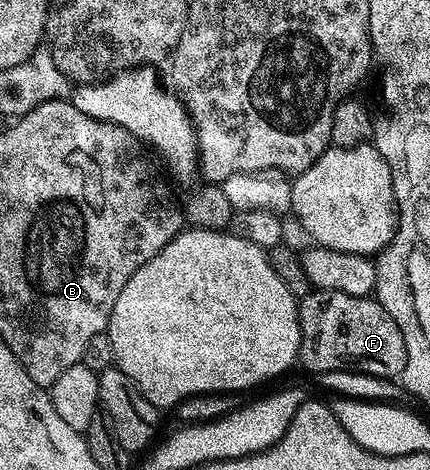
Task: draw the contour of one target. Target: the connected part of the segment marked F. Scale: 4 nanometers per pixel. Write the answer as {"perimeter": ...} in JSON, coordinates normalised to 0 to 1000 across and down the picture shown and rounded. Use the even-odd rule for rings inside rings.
{"perimeter":[[[730,615],[698,634],[691,668],[700,689],[695,777],[730,798],[784,787],[821,787],[907,806],[930,804],[947,772],[947,738],[928,687],[900,670],[884,640],[865,630],[798,628],[798,619]]]}

